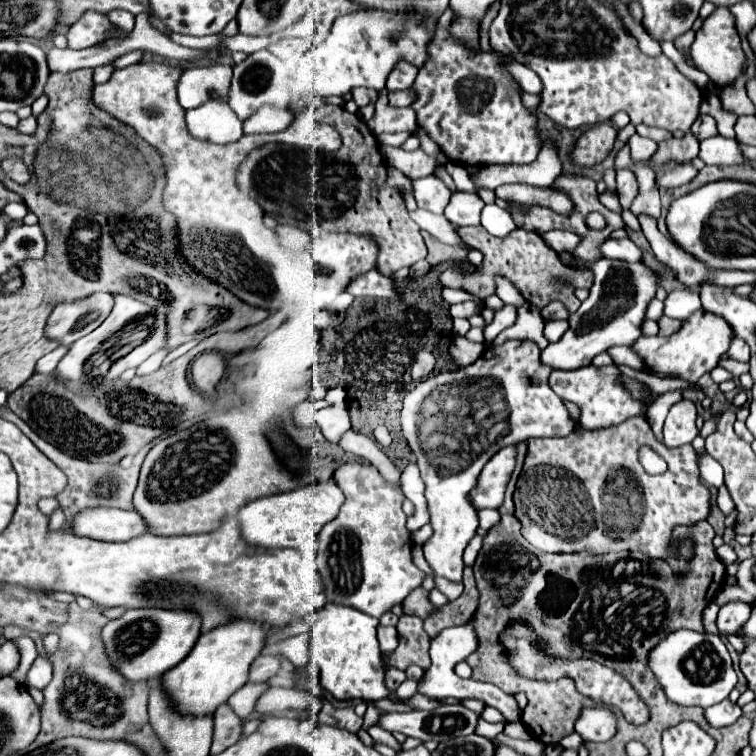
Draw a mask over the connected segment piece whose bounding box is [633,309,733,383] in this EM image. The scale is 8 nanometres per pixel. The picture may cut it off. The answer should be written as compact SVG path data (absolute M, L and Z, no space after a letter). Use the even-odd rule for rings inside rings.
M701 309L695 311L689 319L685 319L677 333L669 337L639 337L633 347L645 359L651 373L655 373L657 377L679 377L683 381L697 383L699 377L711 371L727 353L731 337L733 329L723 317Z

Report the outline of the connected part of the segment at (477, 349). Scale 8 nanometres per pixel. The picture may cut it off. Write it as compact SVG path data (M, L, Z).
M457 335L449 345L449 355L459 367L465 367L465 365L471 365L483 353L483 349L485 349L483 343L473 343L473 341Z

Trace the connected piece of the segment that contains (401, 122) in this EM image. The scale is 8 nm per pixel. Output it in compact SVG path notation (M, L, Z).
M386 88L379 92L379 97L375 101L375 117L371 121L367 121L369 129L375 135L381 135L381 133L397 133L397 131L415 133L415 129L417 129L415 111L411 107L405 107L405 109L389 107L387 94L388 90Z

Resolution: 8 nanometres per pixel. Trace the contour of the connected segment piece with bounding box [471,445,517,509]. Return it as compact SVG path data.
M507 445L499 453L491 457L491 461L483 467L477 491L471 491L471 501L475 509L483 507L501 507L507 483L511 479L511 473L515 469L515 457L517 457L517 445Z

